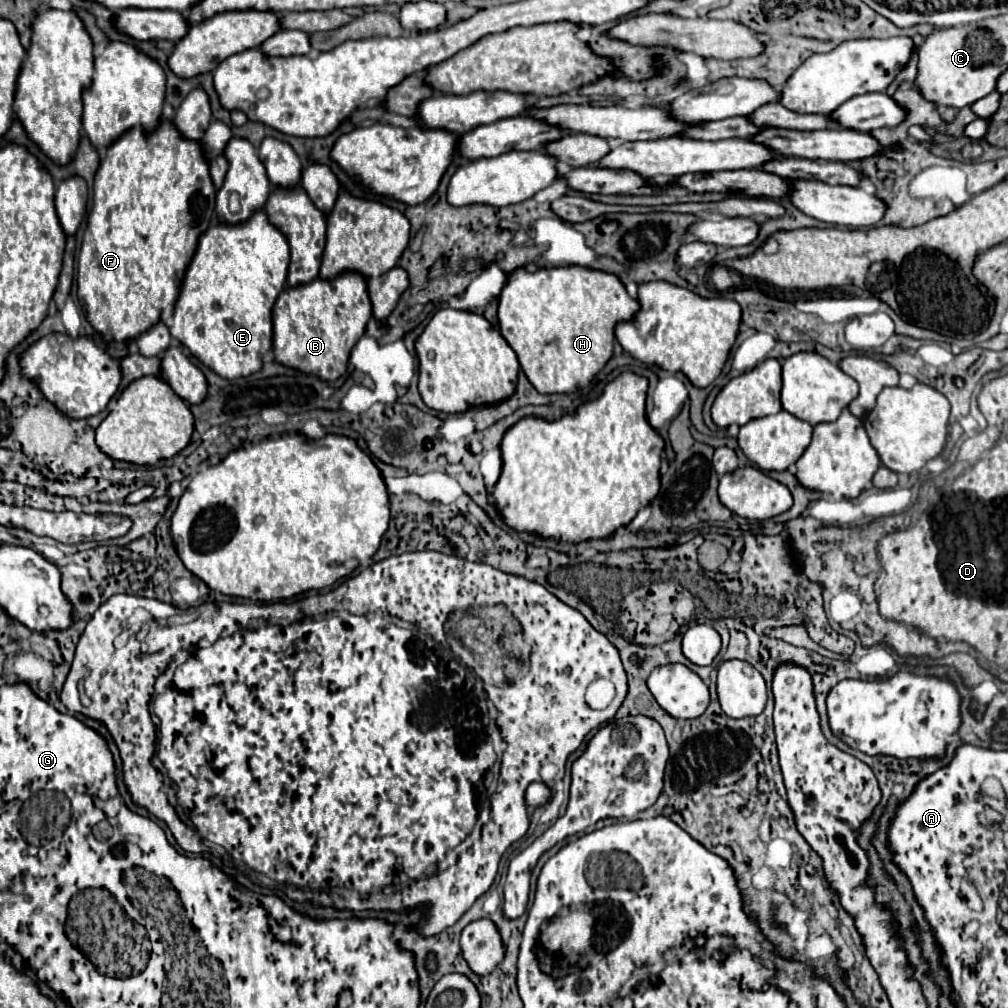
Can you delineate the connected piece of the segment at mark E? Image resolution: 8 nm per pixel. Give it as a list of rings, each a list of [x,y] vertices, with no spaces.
[[[254,212],[248,222],[238,226],[210,226],[210,230],[200,238],[198,250],[186,270],[176,308],[164,310],[162,322],[168,326],[172,338],[222,378],[232,380],[250,376],[262,368],[260,354],[272,348],[272,306],[284,290],[288,264],[290,246],[284,234],[268,222],[264,212]]]

